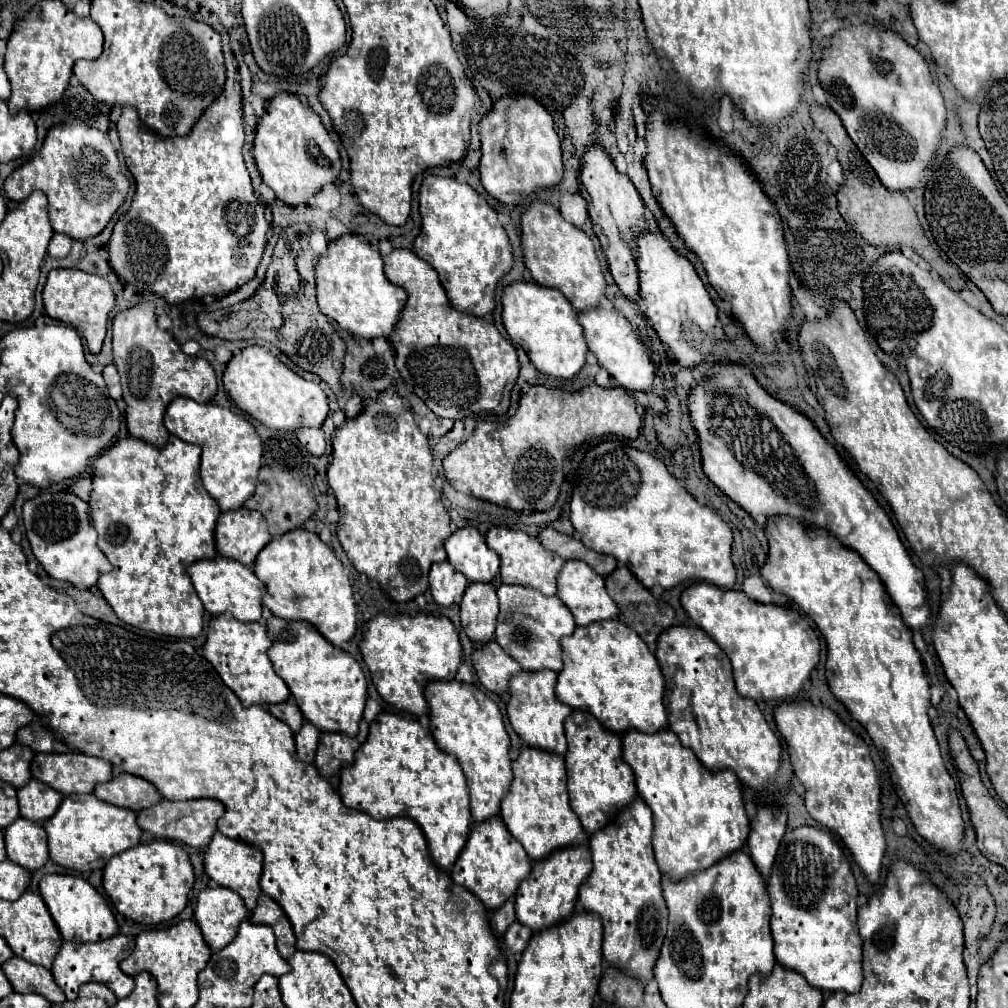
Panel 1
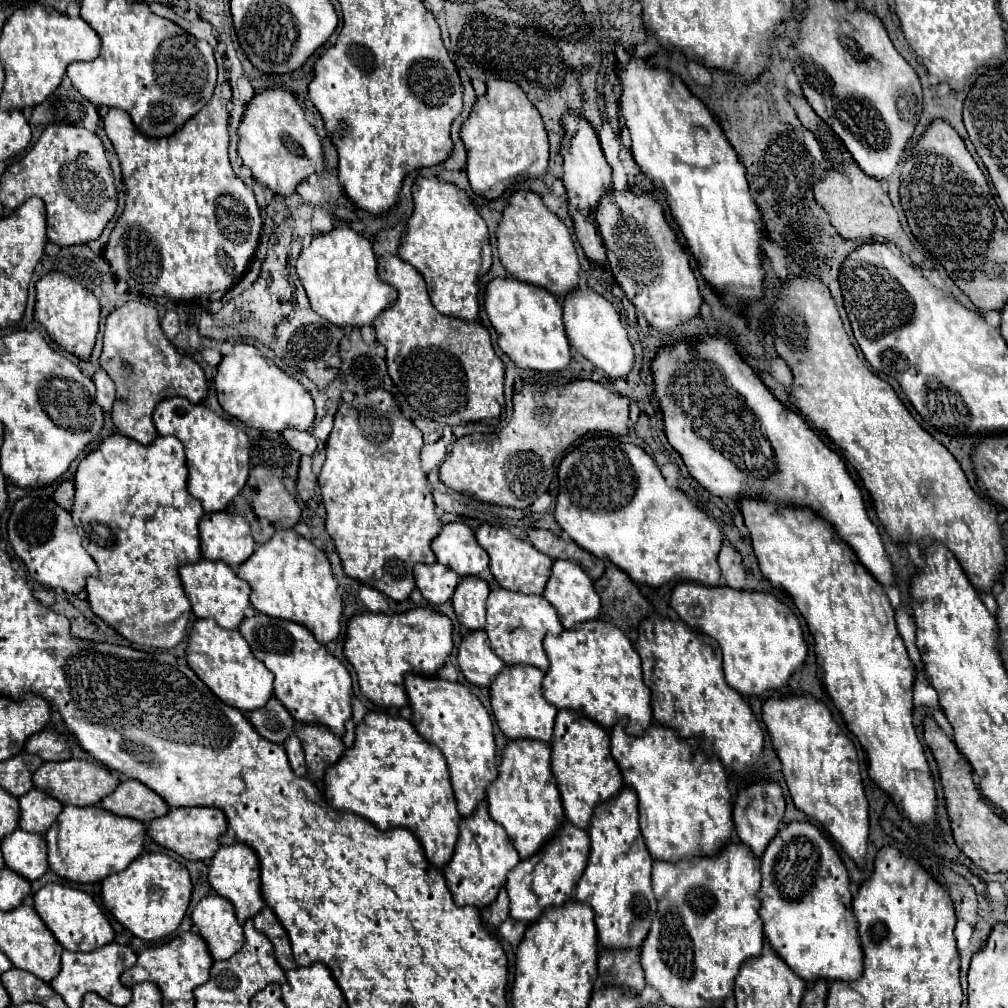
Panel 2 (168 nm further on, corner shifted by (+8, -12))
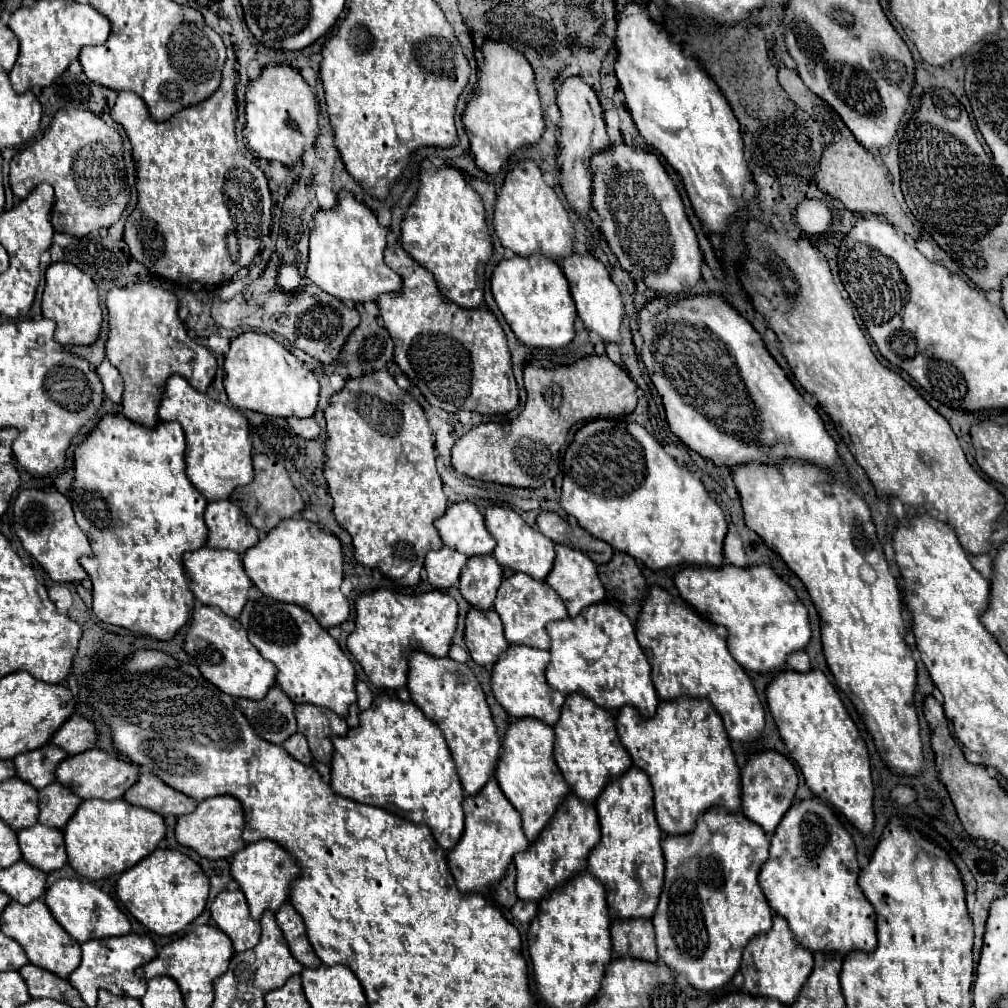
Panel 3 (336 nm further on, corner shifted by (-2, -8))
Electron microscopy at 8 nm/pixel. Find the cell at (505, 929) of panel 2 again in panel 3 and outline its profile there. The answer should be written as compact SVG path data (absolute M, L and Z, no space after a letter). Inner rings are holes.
M518 900L518 902L514 904L514 908L510 908L510 912L512 912L512 916L514 916L516 920L520 920L520 922L530 922L530 920L536 916L536 912L538 912L538 904L536 904L536 902Z

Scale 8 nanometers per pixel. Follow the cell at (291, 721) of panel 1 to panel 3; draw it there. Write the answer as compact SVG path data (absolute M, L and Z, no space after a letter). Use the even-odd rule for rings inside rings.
M272 686L262 700L236 698L236 704L254 732L266 742L282 744L296 732L294 702L278 686Z

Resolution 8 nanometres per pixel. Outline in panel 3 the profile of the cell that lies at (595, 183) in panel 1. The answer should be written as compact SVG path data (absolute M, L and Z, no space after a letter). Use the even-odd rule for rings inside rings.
M568 76L560 82L560 88L556 92L556 102L560 108L560 122L558 122L558 130L560 130L560 146L558 146L558 158L562 160L560 164L560 186L566 194L568 204L580 214L580 216L592 216L592 172L590 172L590 158L604 150L610 144L610 138L606 134L606 126L604 126L604 114L602 114L602 106L600 100L594 92L592 86L588 86L580 76Z

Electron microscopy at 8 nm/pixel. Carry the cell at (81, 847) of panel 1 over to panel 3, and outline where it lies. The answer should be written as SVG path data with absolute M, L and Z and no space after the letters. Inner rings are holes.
M84 800L64 828L68 862L78 874L90 880L122 874L154 852L164 836L166 824L162 816L140 806L132 806L126 800Z

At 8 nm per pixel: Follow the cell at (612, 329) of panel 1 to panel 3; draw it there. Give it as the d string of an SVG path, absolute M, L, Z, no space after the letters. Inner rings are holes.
M574 252L574 256L570 256L570 260L562 260L560 268L562 268L564 276L568 278L570 294L576 302L576 310L578 310L578 316L582 318L584 326L590 332L596 332L604 340L604 344L608 344L608 342L618 344L620 342L620 324L622 324L622 316L624 316L624 304L622 304L620 290L610 280L606 266L592 254Z

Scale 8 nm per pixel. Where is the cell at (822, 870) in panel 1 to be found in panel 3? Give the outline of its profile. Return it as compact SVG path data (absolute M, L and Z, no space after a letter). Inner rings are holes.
M818 798L792 804L774 834L770 836L770 856L762 864L762 870L758 874L760 888L770 908L778 916L788 920L792 932L796 934L796 940L810 952L872 952L876 948L876 912L858 886L860 868L856 862L856 848L852 836L828 804L814 800Z

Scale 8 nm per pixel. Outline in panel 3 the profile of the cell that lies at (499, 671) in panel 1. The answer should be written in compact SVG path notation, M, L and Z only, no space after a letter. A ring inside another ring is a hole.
M492 608L468 610L464 642L468 646L472 660L486 668L490 668L496 662L496 658L508 648L508 642L502 630L502 620Z

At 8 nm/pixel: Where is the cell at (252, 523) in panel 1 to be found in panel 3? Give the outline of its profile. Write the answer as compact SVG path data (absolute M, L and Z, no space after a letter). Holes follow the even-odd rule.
M230 500L210 502L204 510L204 522L208 528L210 548L228 548L244 554L258 542L258 532Z

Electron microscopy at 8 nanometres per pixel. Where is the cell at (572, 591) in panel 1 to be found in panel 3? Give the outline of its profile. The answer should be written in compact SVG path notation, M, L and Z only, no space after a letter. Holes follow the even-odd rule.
M554 544L554 550L556 550L556 560L554 560L554 568L546 576L546 584L558 592L558 596L564 600L568 608L568 616L574 618L582 608L604 600L604 586L598 578L596 564L590 560L590 556L586 556L586 552L562 544Z

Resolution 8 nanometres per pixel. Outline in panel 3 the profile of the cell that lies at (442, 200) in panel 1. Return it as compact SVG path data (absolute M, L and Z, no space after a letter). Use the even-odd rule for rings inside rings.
M426 159L420 166L418 178L418 194L402 222L402 248L434 274L444 298L462 308L478 308L482 304L482 290L478 290L478 262L492 254L484 204L464 174L454 166L436 168Z

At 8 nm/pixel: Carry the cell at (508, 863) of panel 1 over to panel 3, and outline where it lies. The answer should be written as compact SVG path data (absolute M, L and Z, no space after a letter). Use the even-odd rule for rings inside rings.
M494 776L486 782L486 788L478 796L466 796L462 802L466 826L460 842L448 852L448 868L456 880L456 886L462 892L480 892L484 894L492 884L496 884L504 874L508 864L514 858L514 852L528 848L528 840L522 832L522 818L510 800L506 800Z

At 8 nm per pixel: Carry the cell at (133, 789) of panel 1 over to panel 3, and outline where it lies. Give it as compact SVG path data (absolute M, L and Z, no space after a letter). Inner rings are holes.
M152 772L140 774L140 780L126 792L124 800L134 806L154 810L162 816L170 816L170 814L182 816L182 814L192 812L198 806L198 802L194 802L186 794L170 788Z

